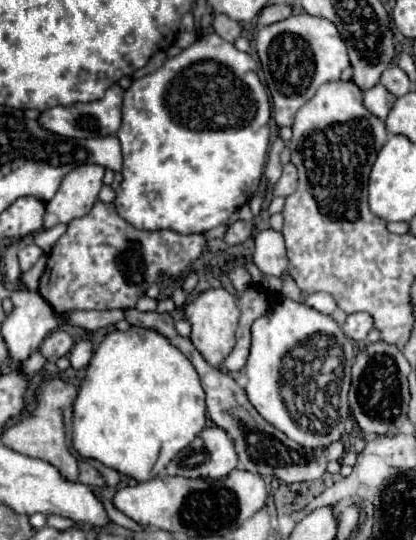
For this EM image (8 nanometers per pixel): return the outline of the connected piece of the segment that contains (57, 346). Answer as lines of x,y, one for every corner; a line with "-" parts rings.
56,330
52,332
40,346
40,354
46,358
46,362
56,362
58,358
66,356
74,346
74,340
68,332

